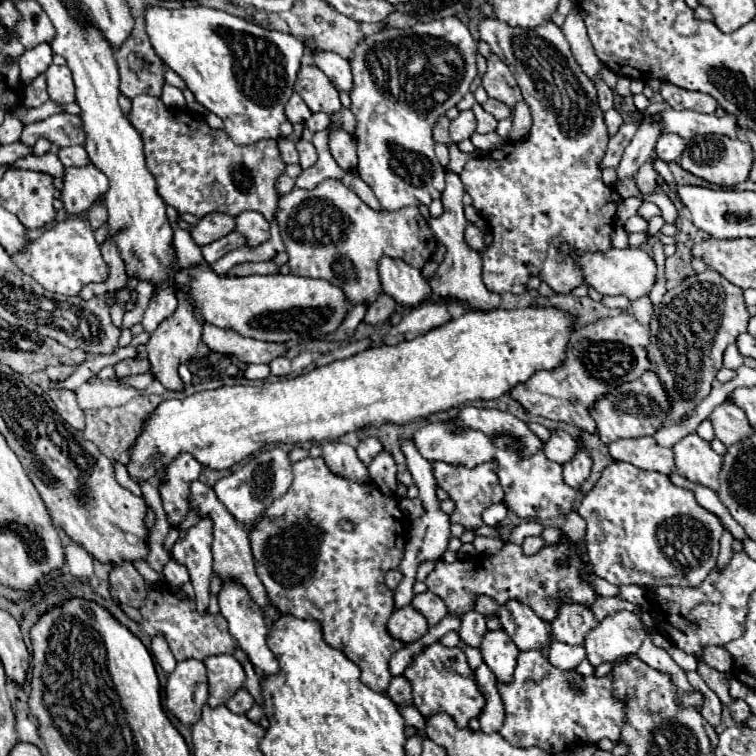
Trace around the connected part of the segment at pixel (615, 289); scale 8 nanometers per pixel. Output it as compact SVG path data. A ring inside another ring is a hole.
M560 243L558 251L564 257L570 257L574 265L582 271L584 283L594 287L602 295L628 295L628 299L638 299L642 295L648 295L654 281L656 281L656 265L654 259L642 251L642 249L608 249L608 251L576 251L570 247L570 243Z

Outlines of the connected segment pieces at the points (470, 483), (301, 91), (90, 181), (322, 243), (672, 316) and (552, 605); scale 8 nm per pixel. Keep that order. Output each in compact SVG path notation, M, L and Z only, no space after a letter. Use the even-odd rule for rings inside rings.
M432 463L434 465L434 475L436 475L436 483L448 491L450 499L456 503L454 513L450 515L452 523L460 523L468 529L476 529L482 525L482 511L492 505L492 503L502 503L502 489L498 483L498 477L494 473L496 465L494 463L484 463L478 465L476 469L466 469L466 467L456 467L456 465L446 465L446 463Z
M316 65L300 67L294 83L294 91L304 99L304 103L310 107L312 113L318 113L318 111L334 113L342 107L336 87Z
M88 163L86 167L68 167L62 181L64 187L60 191L60 199L66 211L74 215L86 213L88 207L108 189L106 175L98 171L92 163Z
M326 179L312 191L296 187L290 193L282 195L278 201L278 225L290 257L290 271L300 277L326 279L338 285L352 305L356 305L358 301L372 303L382 291L376 271L376 263L382 255L400 257L412 267L422 269L422 265L432 257L438 243L418 207L402 207L392 213L378 213L370 209L356 193L346 189L338 179ZM310 201L318 201L324 211L332 211L332 215L340 217L338 235L334 235L330 241L326 241L326 233L328 229L332 229L332 221L328 217L320 219L322 213L310 211Z
M712 269L686 277L680 285L668 289L662 303L654 307L650 321L650 347L646 347L646 351L654 365L654 373L666 387L670 421L682 421L710 395L716 373L724 367L722 355L726 347L746 331L748 319L750 315L744 305L742 289Z
M564 539L560 541L558 547L546 545L536 555L530 555L530 557L522 553L520 545L504 543L502 551L498 555L484 557L484 563L480 561L478 563L472 563L472 561L446 563L440 559L424 583L428 585L430 593L438 595L446 603L448 613L454 613L454 615L462 615L470 611L476 595L488 595L500 605L504 605L510 599L516 599L524 605L530 605L530 609L540 619L552 621L562 603L576 601L590 607L590 603L596 599L596 593L590 589L590 585L578 577L580 571L588 571L588 567L576 557L574 549L566 545ZM560 557L566 557L570 565L560 567L558 565Z

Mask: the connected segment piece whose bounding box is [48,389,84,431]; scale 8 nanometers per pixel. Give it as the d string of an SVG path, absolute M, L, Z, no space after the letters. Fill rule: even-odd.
M48 389L48 397L52 399L52 403L56 405L56 411L62 415L62 419L82 431L84 429L84 415L80 415L80 407L76 401L76 395L68 389Z

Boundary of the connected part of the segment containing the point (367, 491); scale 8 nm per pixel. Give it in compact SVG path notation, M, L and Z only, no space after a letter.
M322 457L294 463L294 481L286 495L276 499L248 529L256 573L266 587L268 603L282 613L320 621L326 643L344 651L360 667L362 683L376 693L386 693L392 679L388 661L404 647L386 631L386 621L394 611L394 593L386 587L384 577L386 571L400 567L408 531L410 521L400 511L396 497L384 495L374 483L358 483L332 473Z

